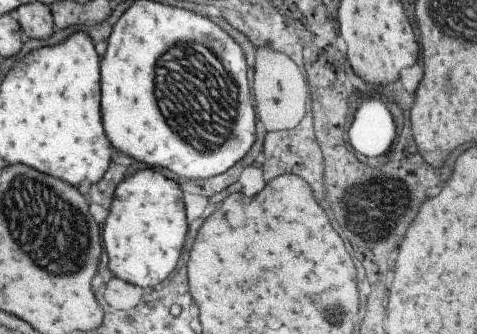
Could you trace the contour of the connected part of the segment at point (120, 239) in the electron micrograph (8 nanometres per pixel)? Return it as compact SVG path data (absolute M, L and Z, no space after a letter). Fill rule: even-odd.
M150 168L138 170L117 184L102 228L109 269L116 277L146 289L159 287L174 274L189 229L183 193L175 180Z

